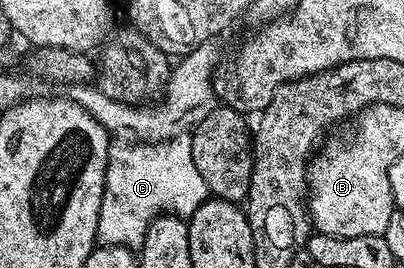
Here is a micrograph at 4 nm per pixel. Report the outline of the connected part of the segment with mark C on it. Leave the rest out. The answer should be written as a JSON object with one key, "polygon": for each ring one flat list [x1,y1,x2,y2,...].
{"polygon":[[177,135,169,141,151,143,116,143,109,148,102,207,98,211,97,242,101,246,121,245,139,250,147,228,159,214,190,218,210,194,206,179,194,167,192,139]]}

